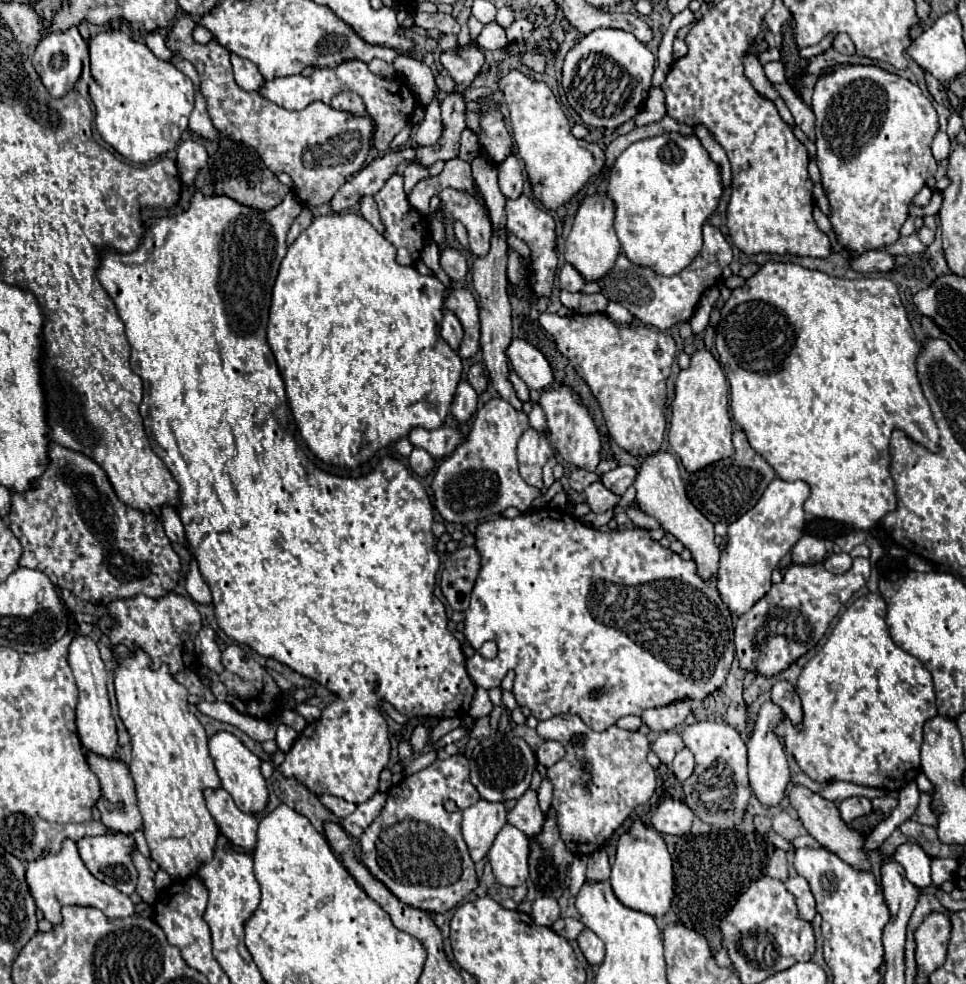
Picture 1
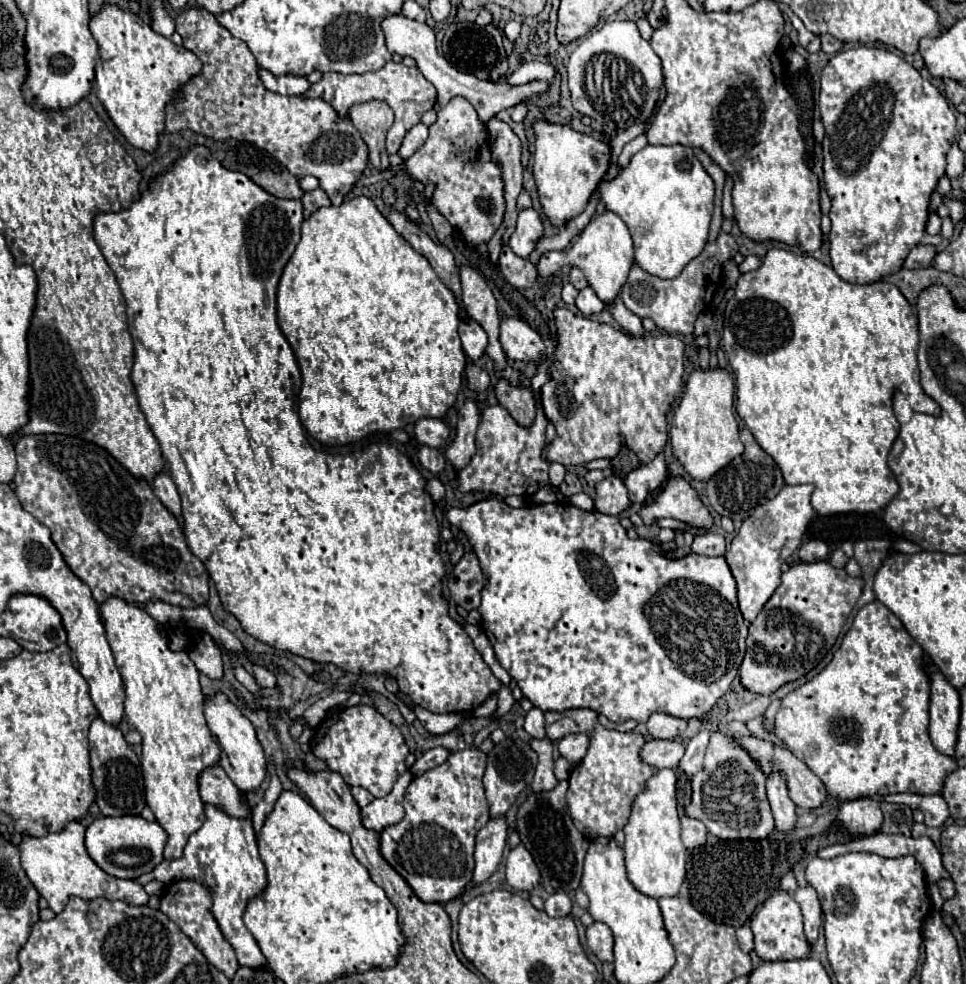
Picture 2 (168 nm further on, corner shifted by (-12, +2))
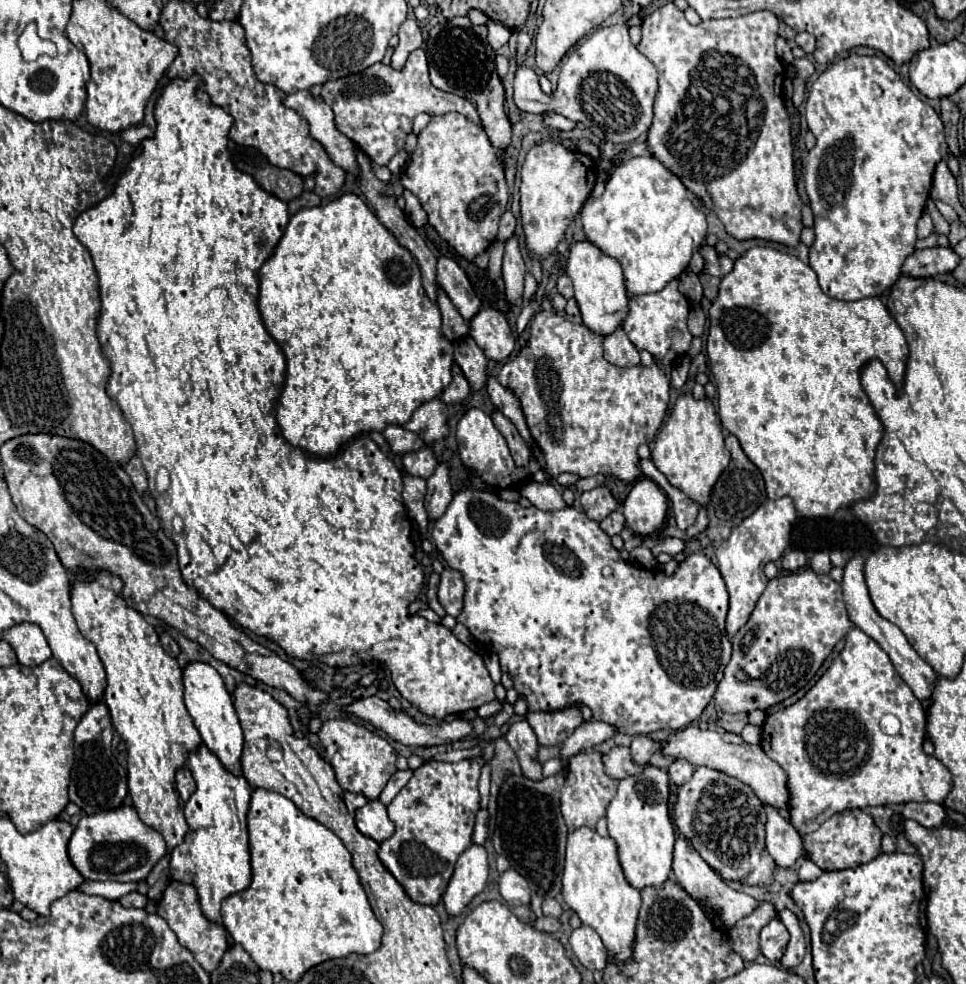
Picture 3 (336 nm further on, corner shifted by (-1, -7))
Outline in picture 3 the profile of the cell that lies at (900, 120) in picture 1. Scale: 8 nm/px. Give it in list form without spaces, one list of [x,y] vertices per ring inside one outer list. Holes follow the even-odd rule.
[[[849,54],[833,62],[811,84],[807,124],[817,138],[805,166],[805,188],[815,214],[815,242],[809,250],[809,266],[815,270],[821,290],[831,298],[861,300],[881,296],[897,282],[905,258],[915,252],[915,226],[929,198],[931,178],[935,166],[947,156],[943,122],[885,60]]]

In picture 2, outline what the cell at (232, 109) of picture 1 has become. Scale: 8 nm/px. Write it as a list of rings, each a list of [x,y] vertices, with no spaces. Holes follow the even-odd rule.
[[[188,7],[180,11],[176,17],[176,31],[182,35],[186,49],[192,49],[200,57],[202,69],[188,83],[184,83],[178,91],[178,97],[166,105],[166,133],[192,129],[212,139],[228,139],[230,135],[236,141],[254,143],[274,155],[292,175],[318,177],[320,187],[328,193],[332,205],[340,205],[344,195],[354,187],[354,183],[368,165],[368,147],[362,141],[358,129],[354,129],[352,121],[338,117],[332,105],[322,99],[284,97],[268,91],[258,77],[258,63],[250,53],[248,45],[244,41],[238,41],[226,27],[218,25],[216,17],[206,9]]]

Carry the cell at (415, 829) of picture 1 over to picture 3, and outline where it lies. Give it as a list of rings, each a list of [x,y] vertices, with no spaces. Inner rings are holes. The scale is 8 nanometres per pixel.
[[[477,760],[461,762],[423,762],[409,784],[387,806],[389,818],[395,824],[395,834],[379,844],[379,860],[405,888],[417,904],[435,906],[455,870],[455,862],[473,840],[475,814],[479,810],[479,772]]]

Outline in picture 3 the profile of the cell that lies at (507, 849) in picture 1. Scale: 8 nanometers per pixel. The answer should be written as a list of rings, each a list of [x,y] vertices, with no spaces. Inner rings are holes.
[[[513,868],[505,870],[499,878],[499,892],[503,896],[503,900],[511,906],[519,906],[519,904],[529,904],[531,892],[527,886],[527,880]]]

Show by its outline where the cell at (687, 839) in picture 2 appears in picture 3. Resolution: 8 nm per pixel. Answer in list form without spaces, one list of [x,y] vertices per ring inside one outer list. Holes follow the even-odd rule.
[[[677,836],[675,842],[675,850],[673,850],[673,874],[677,878],[677,882],[697,900],[705,902],[707,906],[711,906],[713,910],[717,910],[719,914],[719,922],[725,924],[727,928],[731,928],[739,918],[751,914],[751,910],[755,910],[755,906],[759,904],[757,900],[753,900],[751,896],[737,892],[729,886],[725,886],[719,878],[719,874],[715,874],[715,870],[709,868],[709,864],[699,856],[699,852],[691,846],[691,842],[685,836]]]

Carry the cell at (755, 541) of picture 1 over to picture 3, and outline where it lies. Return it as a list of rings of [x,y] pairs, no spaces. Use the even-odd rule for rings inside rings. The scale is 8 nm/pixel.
[[[783,496],[779,500],[767,500],[749,518],[745,518],[731,532],[731,536],[723,540],[721,546],[717,548],[717,568],[729,592],[729,614],[727,614],[727,636],[729,638],[733,638],[737,630],[751,616],[751,610],[755,608],[759,596],[763,594],[767,586],[767,576],[763,574],[763,566],[783,556],[783,550],[789,544],[791,528],[795,520],[797,520],[797,510],[789,496]]]

